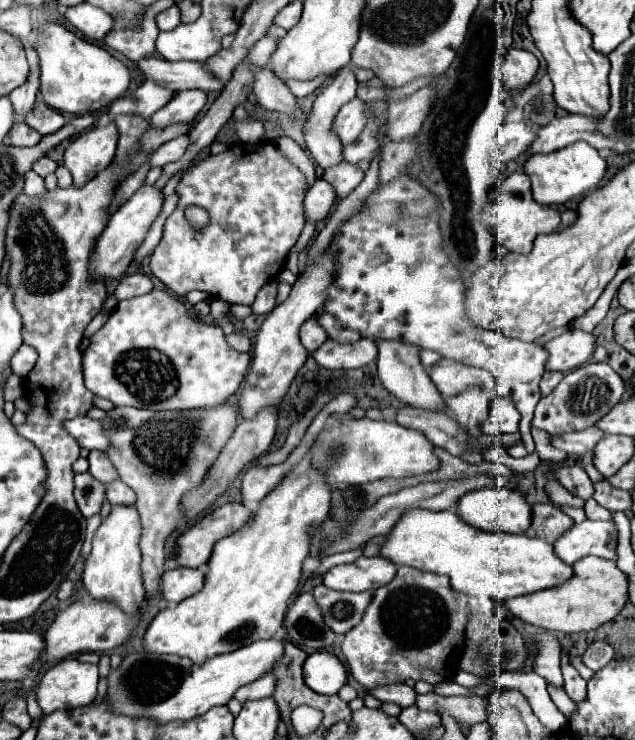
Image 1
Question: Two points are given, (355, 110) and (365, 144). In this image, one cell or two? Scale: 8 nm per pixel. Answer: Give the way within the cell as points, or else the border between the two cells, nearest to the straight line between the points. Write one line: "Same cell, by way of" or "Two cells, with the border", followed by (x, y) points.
Two cells, with the border (343, 146), (355, 141), (358, 135), (365, 129), (365, 124), (368, 124), (369, 121), (369, 115), (367, 114), (369, 109)

